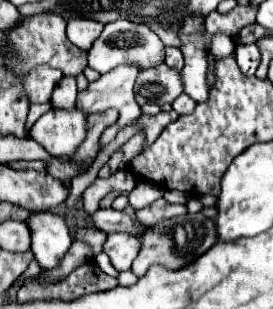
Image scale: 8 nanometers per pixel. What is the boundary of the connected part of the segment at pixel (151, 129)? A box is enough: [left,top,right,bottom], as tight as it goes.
[135,111,179,145]

